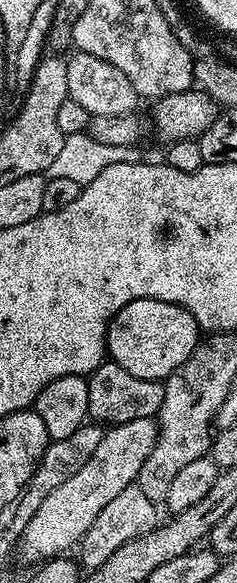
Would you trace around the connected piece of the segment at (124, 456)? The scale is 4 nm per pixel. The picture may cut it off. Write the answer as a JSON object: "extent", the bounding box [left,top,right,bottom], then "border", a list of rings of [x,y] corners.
{"extent":[18,417,158,565],"border":[[[138,417],[138,421],[126,421],[109,426],[104,432],[102,441],[98,441],[98,449],[94,449],[90,461],[74,473],[74,477],[66,477],[58,489],[46,496],[46,501],[38,505],[38,513],[30,517],[30,525],[22,533],[18,544],[19,558],[24,558],[31,565],[39,565],[46,559],[54,559],[58,555],[71,552],[84,538],[86,529],[94,525],[98,513],[106,509],[106,504],[114,501],[122,489],[133,486],[142,469],[142,461],[150,457],[150,449],[154,449],[158,434],[158,423],[155,418]]]}

